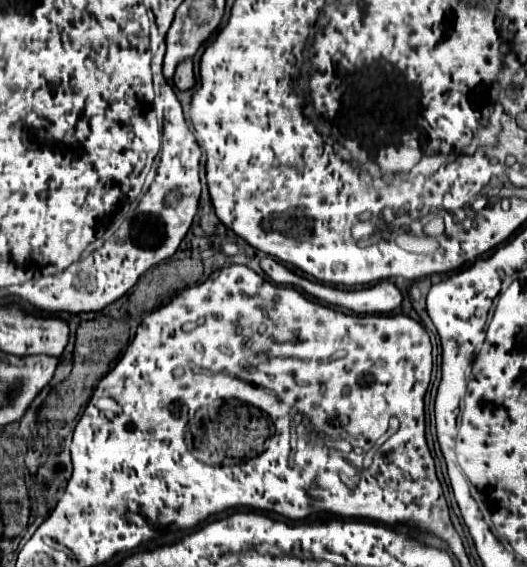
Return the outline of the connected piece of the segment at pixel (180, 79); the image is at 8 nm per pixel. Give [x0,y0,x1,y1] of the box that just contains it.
[174,61,194,89]

